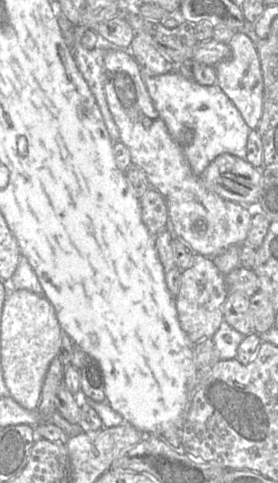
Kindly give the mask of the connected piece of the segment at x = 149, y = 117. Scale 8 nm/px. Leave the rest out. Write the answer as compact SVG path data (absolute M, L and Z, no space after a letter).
M111 48L104 57L105 94L113 119L120 133L120 140L130 151L131 161L141 168L152 188L158 190L166 200L168 222L175 236L188 244L195 254L213 258L229 246L246 243L253 207L226 200L203 183L202 178L193 174L182 147L171 137L164 120L155 108L147 90L141 67L129 50Z

